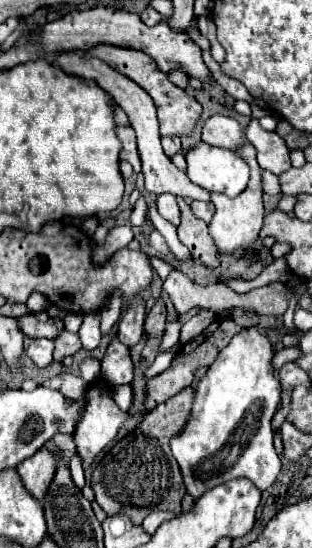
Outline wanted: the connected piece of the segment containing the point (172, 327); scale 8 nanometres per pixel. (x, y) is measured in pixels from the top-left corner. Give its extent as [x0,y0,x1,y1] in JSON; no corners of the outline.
[159,319,181,353]

